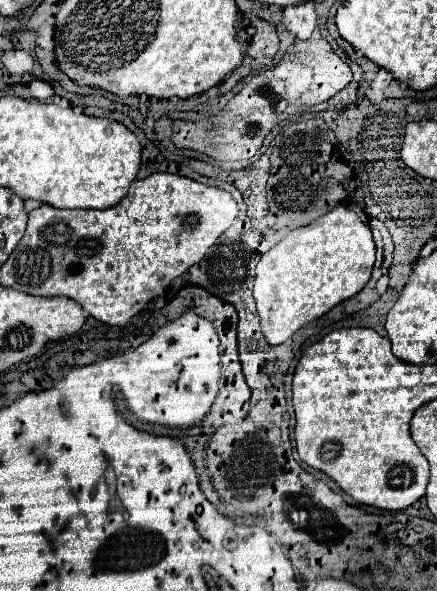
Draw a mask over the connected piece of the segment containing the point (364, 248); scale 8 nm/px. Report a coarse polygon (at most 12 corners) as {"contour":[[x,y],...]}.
{"contour":[[342,205],[256,265],[266,341],[360,293],[370,227]]}

